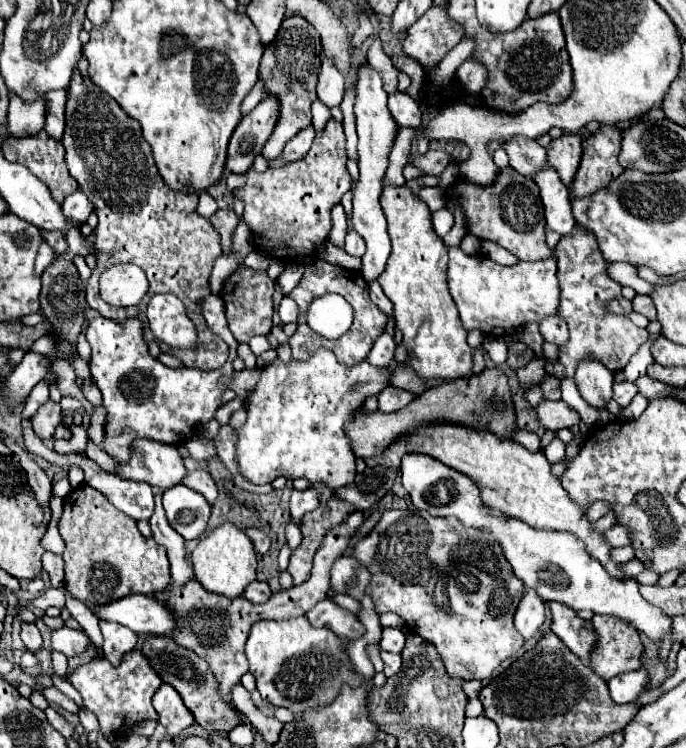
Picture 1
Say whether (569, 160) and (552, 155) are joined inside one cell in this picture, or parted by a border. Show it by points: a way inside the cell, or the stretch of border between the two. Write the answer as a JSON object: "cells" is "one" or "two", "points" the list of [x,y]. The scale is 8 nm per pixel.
{"cells":"one","points":[[561,160]]}

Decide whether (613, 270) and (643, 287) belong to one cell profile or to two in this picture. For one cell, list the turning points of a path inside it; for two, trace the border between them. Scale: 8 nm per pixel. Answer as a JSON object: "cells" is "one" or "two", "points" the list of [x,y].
{"cells":"one","points":[[628,279]]}

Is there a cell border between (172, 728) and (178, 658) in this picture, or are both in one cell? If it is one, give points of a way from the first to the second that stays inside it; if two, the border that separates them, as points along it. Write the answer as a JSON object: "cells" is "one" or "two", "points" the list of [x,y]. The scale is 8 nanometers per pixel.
{"cells":"two","points":[[163,683],[170,684],[177,690],[178,695],[181,695],[185,706],[191,711],[196,722]]}

